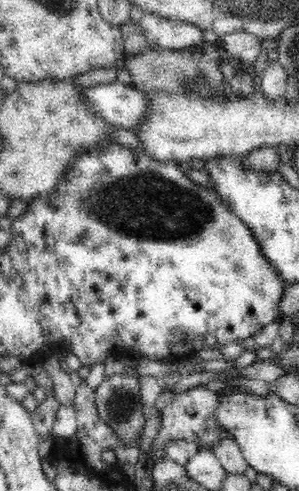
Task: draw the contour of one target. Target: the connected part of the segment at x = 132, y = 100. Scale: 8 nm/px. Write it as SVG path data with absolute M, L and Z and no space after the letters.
M120 82L99 83L84 89L86 100L111 125L134 131L141 126L141 119L147 110L145 93L134 86Z

